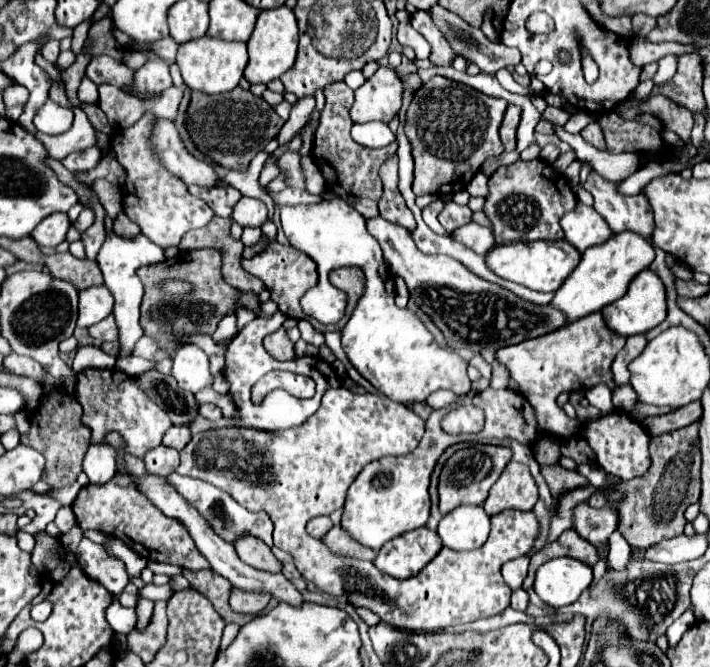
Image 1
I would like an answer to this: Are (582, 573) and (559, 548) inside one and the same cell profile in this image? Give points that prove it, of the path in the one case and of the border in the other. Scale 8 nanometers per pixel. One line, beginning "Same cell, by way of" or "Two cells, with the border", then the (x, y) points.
Two cells, with the border (533, 589), (538, 568), (554, 558), (575, 558), (592, 567)

